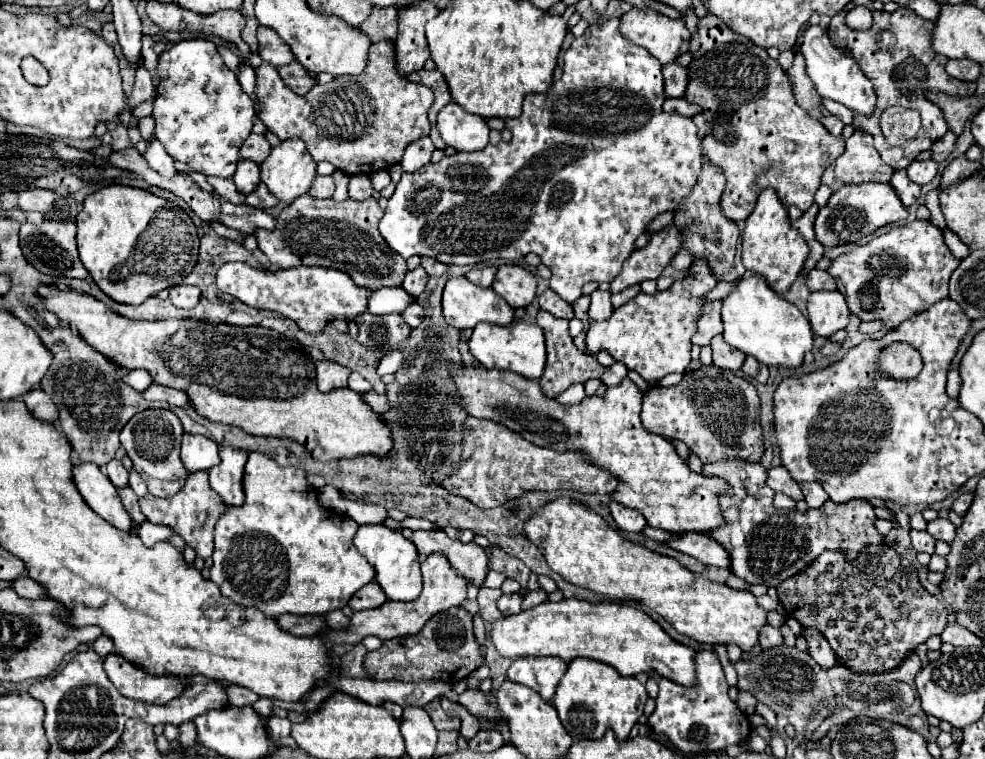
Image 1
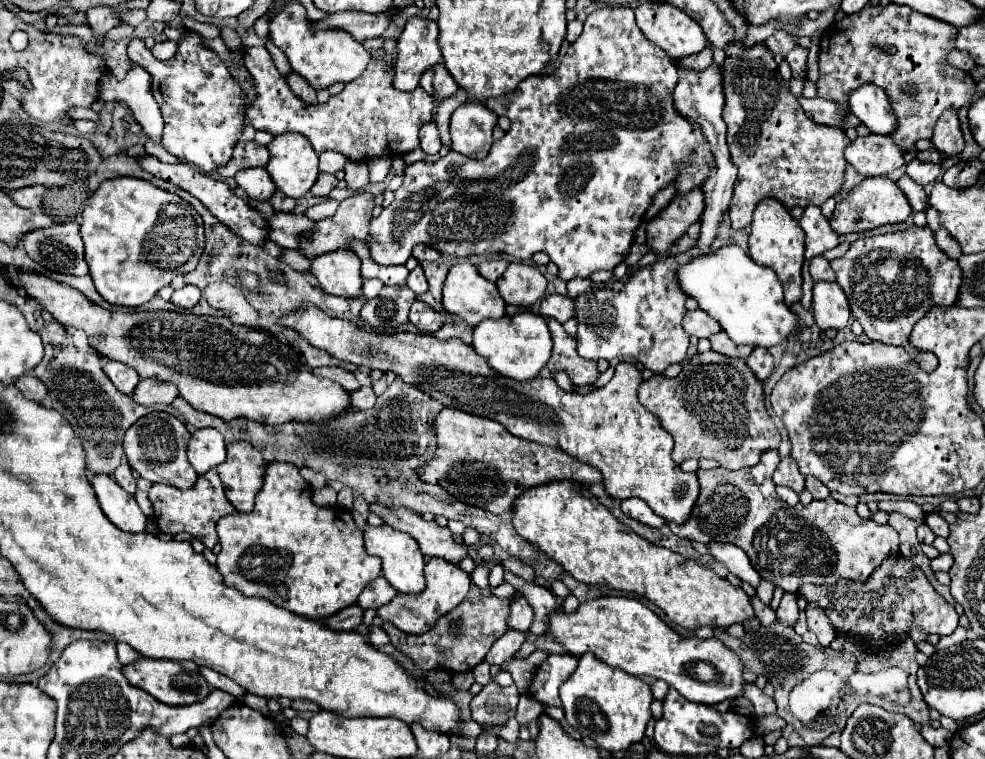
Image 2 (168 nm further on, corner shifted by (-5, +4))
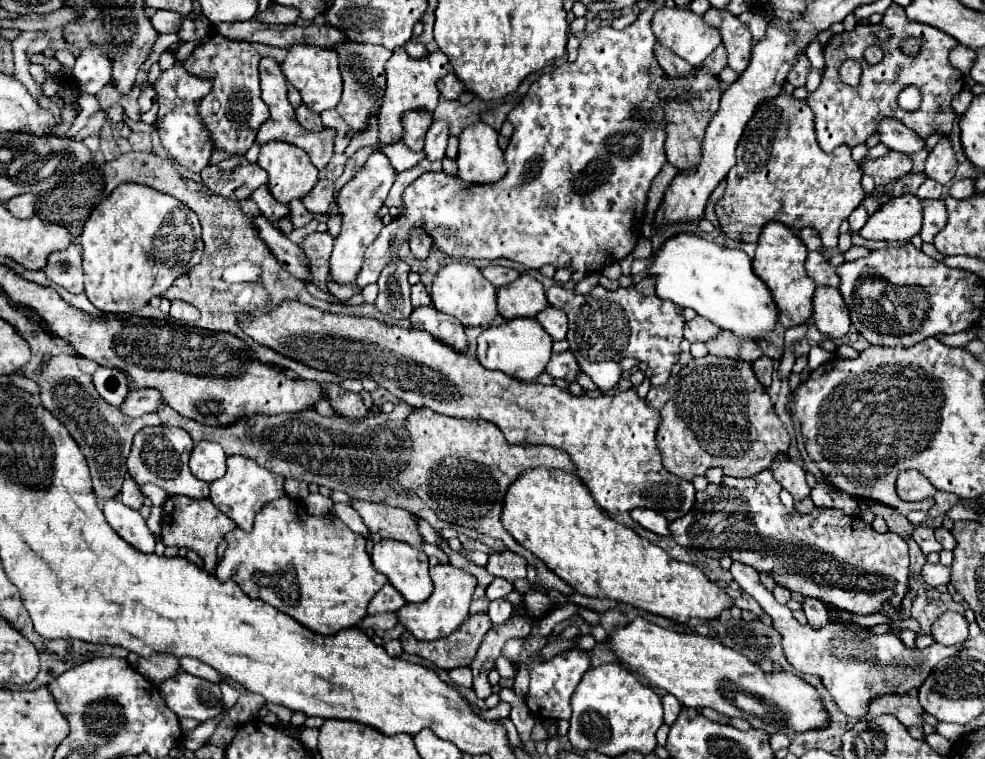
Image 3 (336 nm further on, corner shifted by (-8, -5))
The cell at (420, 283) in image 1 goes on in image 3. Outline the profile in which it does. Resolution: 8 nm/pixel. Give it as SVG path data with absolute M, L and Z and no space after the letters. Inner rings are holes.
M416 283L412 285L412 307L422 307L422 305L432 305L432 297L428 295L422 283Z

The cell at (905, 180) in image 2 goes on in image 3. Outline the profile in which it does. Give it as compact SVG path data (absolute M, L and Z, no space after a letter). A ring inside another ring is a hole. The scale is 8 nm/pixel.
M922 199L922 213L924 213L924 223L920 237L926 243L932 243L934 235L946 225L946 207L942 199Z

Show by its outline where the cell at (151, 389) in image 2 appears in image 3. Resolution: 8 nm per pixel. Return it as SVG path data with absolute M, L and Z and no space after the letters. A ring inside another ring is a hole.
M136 389L130 391L126 401L122 403L122 413L126 413L128 417L140 417L144 413L152 413L158 411L162 405L162 393L158 389Z

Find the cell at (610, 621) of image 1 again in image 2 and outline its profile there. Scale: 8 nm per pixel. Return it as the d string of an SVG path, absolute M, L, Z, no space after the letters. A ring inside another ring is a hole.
M605 596L583 602L573 614L553 612L549 620L549 636L557 638L573 656L591 652L601 662L607 662L613 668L621 668L633 676L653 676L665 680L671 688L675 688L691 702L713 706L743 694L743 662L731 648L727 648L717 638L701 640L697 636L677 634L653 610L633 598ZM697 662L707 662L715 666L719 678L715 682L697 680Z

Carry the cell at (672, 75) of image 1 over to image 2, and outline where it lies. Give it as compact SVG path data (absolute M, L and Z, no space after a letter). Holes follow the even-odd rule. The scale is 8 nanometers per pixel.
M705 48L703 52L699 54L693 54L693 56L687 56L687 58L681 58L679 64L687 70L695 70L695 72L703 72L709 64L713 62L713 50L711 48Z

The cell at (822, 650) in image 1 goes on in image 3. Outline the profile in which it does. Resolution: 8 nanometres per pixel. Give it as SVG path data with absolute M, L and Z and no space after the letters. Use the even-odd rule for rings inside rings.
M806 599L804 601L804 613L806 613L806 619L808 619L808 625L812 629L822 629L828 625L828 609L818 601L818 599Z

